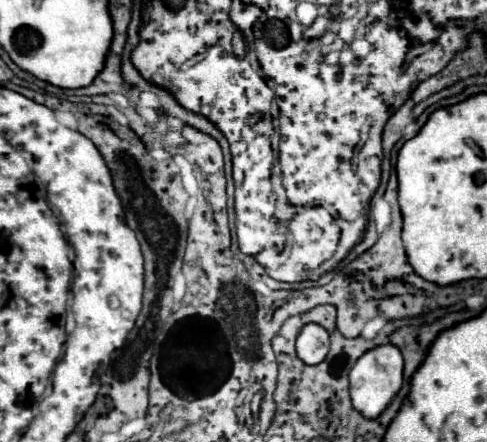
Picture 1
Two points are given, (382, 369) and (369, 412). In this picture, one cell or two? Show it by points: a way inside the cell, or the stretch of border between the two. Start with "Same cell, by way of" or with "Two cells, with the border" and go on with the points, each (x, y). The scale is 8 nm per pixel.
Same cell, by way of (371, 390)

